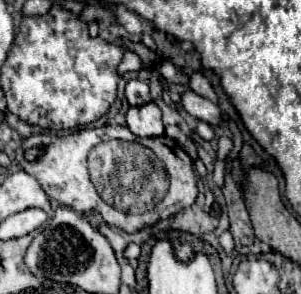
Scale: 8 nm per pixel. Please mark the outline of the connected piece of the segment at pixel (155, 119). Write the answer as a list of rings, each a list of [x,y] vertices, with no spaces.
[[[155,101],[143,103],[139,107],[131,107],[125,115],[127,127],[137,137],[161,137],[165,133],[161,123],[161,109]]]

